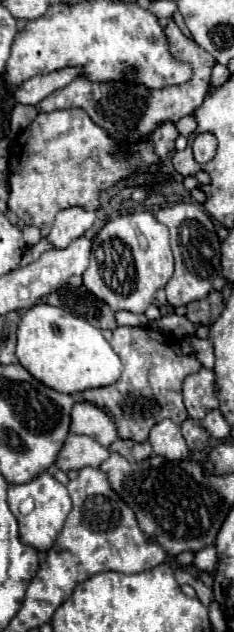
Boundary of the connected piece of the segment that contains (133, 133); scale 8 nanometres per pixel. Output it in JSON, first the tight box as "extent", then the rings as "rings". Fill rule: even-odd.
{"extent":[38,18,216,160],"rings":[[[168,18],[164,32],[168,32],[168,42],[170,42],[170,54],[178,58],[180,62],[190,62],[192,66],[192,78],[190,82],[184,82],[182,86],[168,86],[162,90],[146,90],[142,84],[124,84],[124,82],[90,82],[86,76],[78,76],[74,82],[64,86],[62,90],[56,90],[48,98],[44,98],[38,104],[40,112],[54,112],[62,108],[82,108],[94,124],[102,126],[110,134],[110,138],[116,140],[116,152],[114,158],[122,160],[128,158],[124,152],[134,146],[134,142],[144,142],[152,136],[152,132],[164,124],[164,122],[178,122],[180,118],[192,114],[204,100],[208,92],[208,82],[210,82],[210,72],[212,66],[216,64],[214,56],[202,50],[194,40],[188,40],[182,30],[176,26],[174,18]]]}

